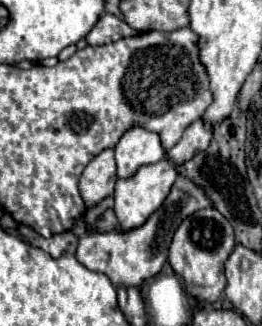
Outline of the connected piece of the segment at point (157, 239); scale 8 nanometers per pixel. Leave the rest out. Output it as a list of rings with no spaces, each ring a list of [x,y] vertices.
[[[178,178],[168,194],[168,198],[164,200],[164,204],[148,218],[148,222],[136,230],[130,232],[120,232],[120,230],[112,230],[106,234],[88,234],[84,224],[82,224],[82,216],[78,220],[74,220],[70,232],[74,232],[78,236],[78,250],[76,250],[76,258],[90,270],[94,272],[102,272],[110,278],[110,282],[120,288],[128,288],[128,286],[140,286],[144,280],[156,276],[166,258],[168,258],[168,246],[172,242],[174,230],[180,226],[180,222],[194,214],[200,208],[208,208],[210,202],[206,202],[206,194],[202,194],[202,190],[198,190],[198,186],[194,186],[194,182],[186,182],[186,178]]]

